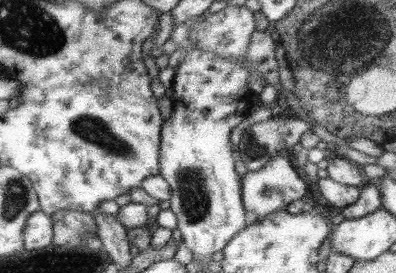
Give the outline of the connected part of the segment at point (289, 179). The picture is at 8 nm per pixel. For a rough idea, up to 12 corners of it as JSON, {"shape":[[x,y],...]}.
{"shape":[[289,154],[241,181],[249,222],[307,194]]}

